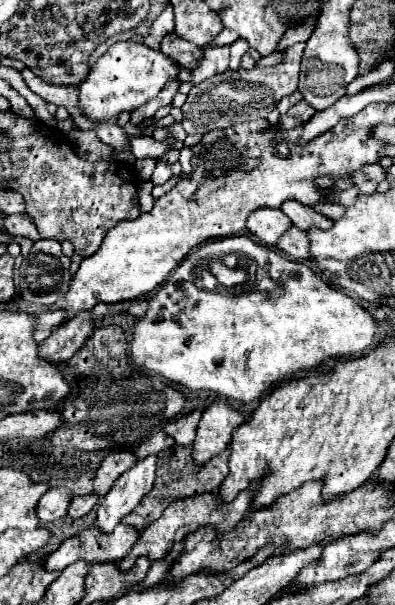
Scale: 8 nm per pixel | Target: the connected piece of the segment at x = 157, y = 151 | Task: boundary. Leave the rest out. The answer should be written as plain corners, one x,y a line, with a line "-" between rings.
130,135
130,144
132,153
136,158
151,157
159,158
171,149
181,149
184,147
182,141
167,143
164,141
156,141
153,137
142,137

